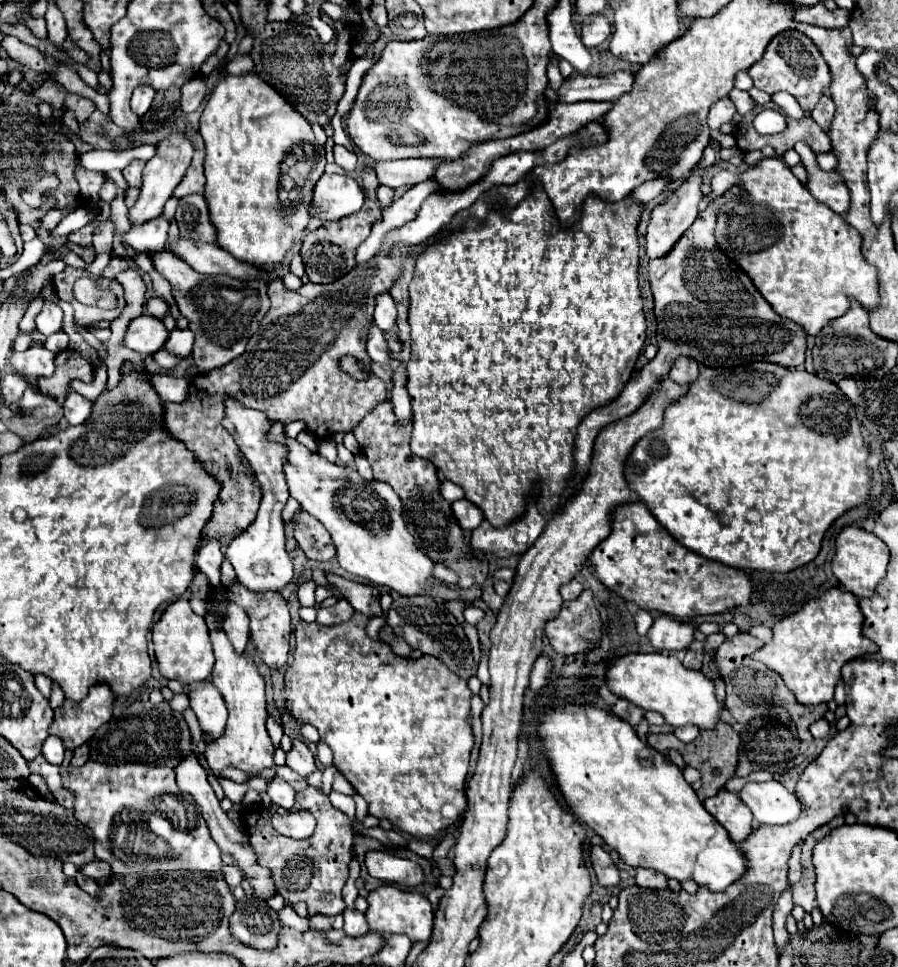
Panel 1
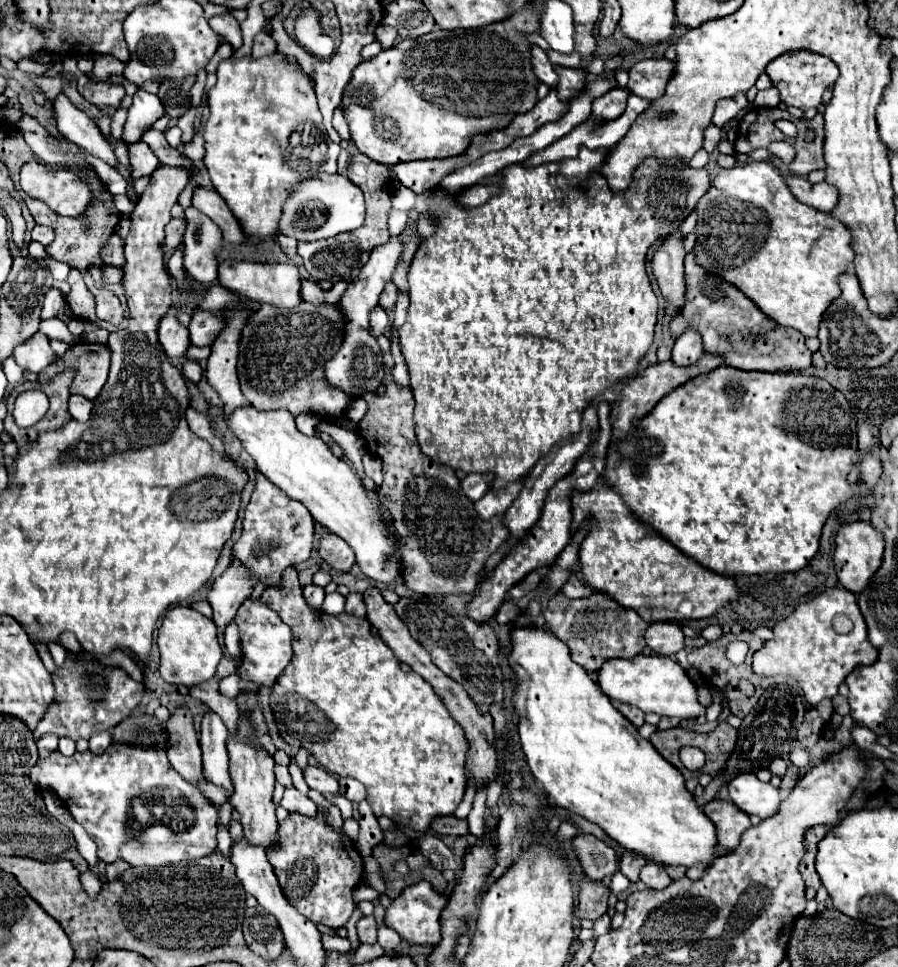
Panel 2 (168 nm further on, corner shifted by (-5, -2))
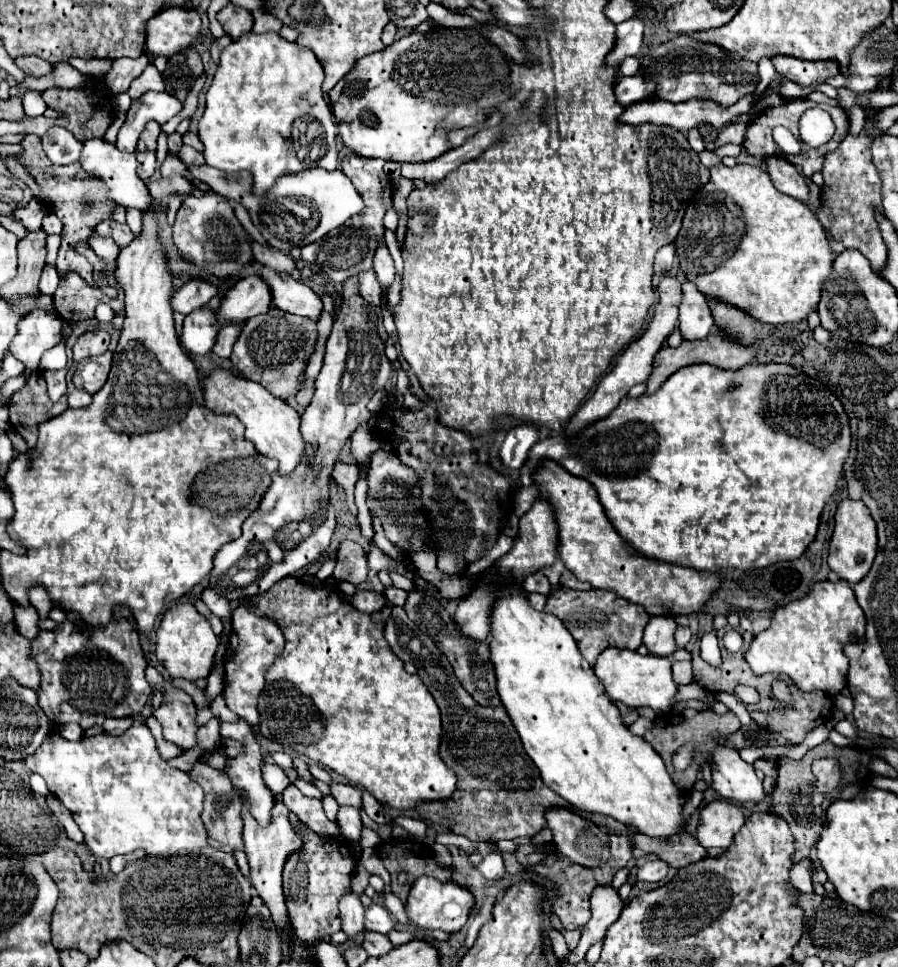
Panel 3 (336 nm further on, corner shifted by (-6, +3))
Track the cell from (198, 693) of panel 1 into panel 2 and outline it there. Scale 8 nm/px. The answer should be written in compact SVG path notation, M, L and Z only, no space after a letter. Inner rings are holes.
M209 709L203 715L201 737L199 737L201 751L203 751L203 775L207 781L233 791L233 785L227 773L227 767L229 767L227 747L225 747L227 737L229 737L227 725L215 711Z

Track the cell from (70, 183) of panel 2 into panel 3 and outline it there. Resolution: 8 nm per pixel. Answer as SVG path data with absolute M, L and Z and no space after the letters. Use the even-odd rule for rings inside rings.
M108 219L100 222L96 228L98 228L100 234L108 234L108 236L112 236L112 238L116 240L118 246L126 246L128 242L134 240L134 236L132 236L128 224L116 224L116 222L112 222L112 220Z

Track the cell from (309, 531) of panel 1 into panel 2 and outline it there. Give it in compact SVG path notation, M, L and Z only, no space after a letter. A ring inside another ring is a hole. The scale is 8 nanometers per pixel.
M325 533L319 539L317 553L327 565L331 565L335 571L341 571L341 573L347 573L351 569L351 565L355 563L355 555L353 555L351 547L333 533Z

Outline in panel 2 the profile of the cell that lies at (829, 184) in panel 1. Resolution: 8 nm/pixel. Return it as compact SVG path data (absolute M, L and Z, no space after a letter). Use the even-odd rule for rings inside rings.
M787 177L787 185L789 185L791 193L805 205L811 205L811 207L827 211L827 213L833 211L833 207L837 205L839 191L831 183L821 181L821 183L811 185L807 179Z

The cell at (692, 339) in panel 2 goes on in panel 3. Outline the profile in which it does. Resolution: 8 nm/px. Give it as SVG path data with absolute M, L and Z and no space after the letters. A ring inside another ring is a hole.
M692 282L682 284L684 298L680 302L680 330L684 340L702 340L714 328L714 318L706 298L698 292Z

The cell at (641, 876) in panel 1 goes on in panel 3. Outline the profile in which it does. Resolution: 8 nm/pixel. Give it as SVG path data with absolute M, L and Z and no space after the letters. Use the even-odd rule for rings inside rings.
M654 860L654 862L646 862L642 868L638 868L638 880L642 882L660 882L664 880L668 874L668 864L662 860Z

